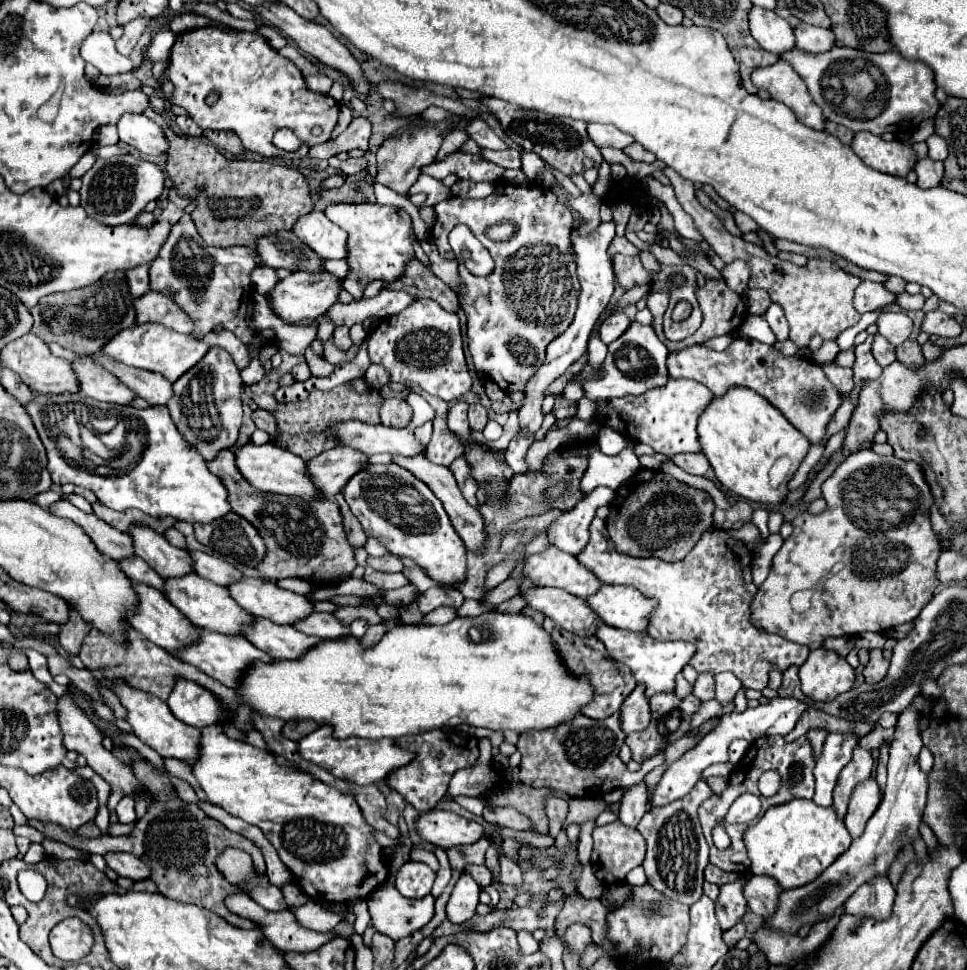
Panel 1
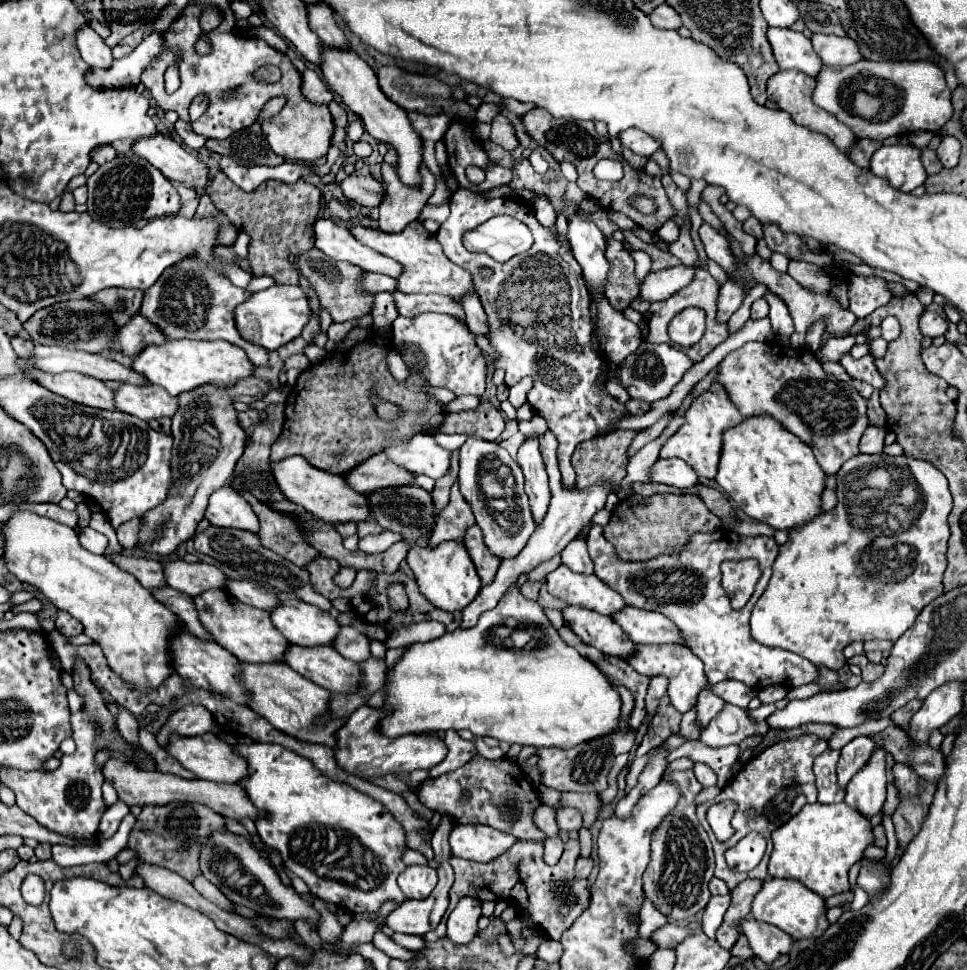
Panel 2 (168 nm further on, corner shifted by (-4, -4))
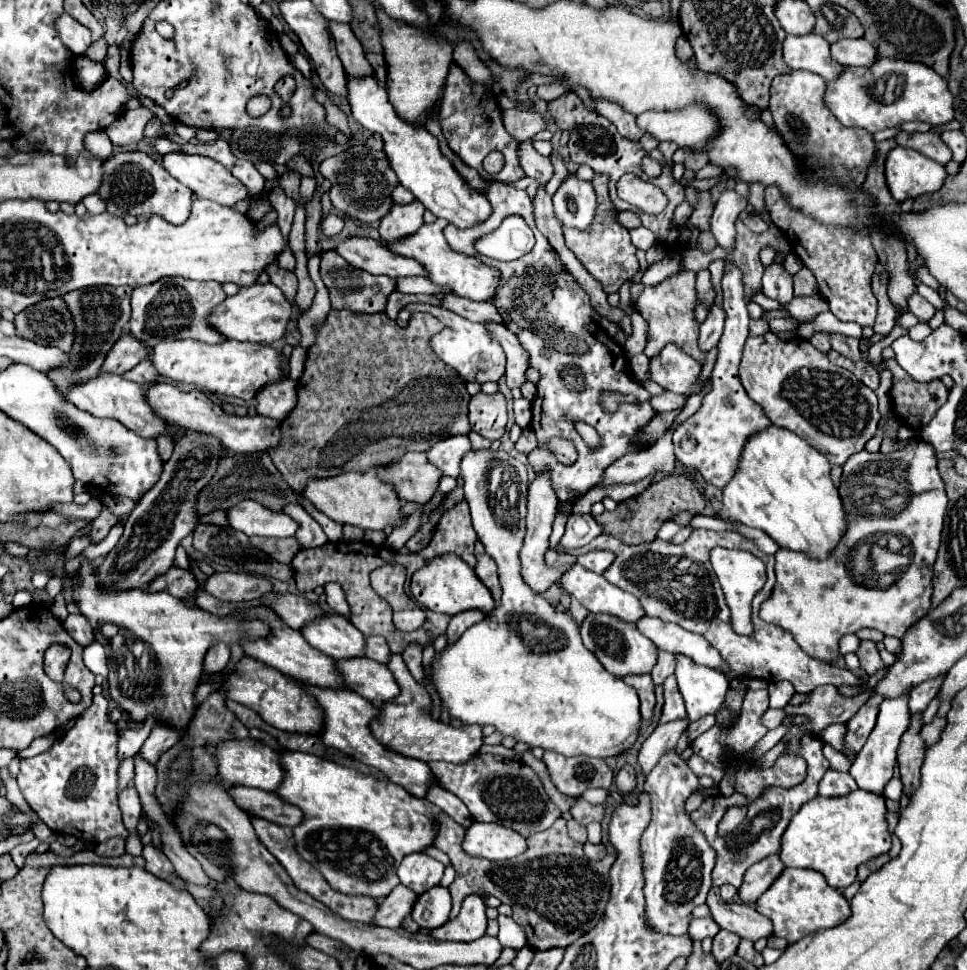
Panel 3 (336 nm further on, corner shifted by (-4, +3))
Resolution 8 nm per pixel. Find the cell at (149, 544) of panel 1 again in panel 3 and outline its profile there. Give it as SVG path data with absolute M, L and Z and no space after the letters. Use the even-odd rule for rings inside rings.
M215 573L207 579L205 591L223 601L251 601L273 593L273 585L265 577L245 573Z

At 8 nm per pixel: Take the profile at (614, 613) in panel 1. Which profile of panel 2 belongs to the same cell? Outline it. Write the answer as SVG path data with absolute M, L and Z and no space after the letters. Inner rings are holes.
M621 608L615 612L613 620L623 628L623 632L633 640L641 644L683 644L679 638L677 626L663 616L661 612L647 612L641 608Z

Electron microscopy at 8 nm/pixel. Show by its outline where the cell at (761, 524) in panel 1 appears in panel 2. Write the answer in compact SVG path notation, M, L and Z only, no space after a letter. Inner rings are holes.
M593 524L587 536L587 544L589 544L589 554L591 560L595 562L595 574L613 590L617 590L627 604L637 606L637 608L647 608L647 610L659 610L663 612L669 620L675 622L675 626L679 628L683 642L703 660L705 664L705 676L711 684L717 684L721 680L739 680L751 688L765 688L771 684L785 684L787 688L797 688L801 684L809 684L817 678L817 668L815 664L811 664L807 658L801 658L799 654L793 654L789 650L783 648L771 648L771 646L763 646L757 640L751 638L749 632L749 614L757 602L757 598L763 594L769 578L771 578L771 566L775 562L775 556L779 554L779 544L773 538L767 536L739 536L733 530L715 530L713 534L697 534L693 536L689 548L681 554L681 556L657 556L653 560L647 562L623 562L617 554L615 548L605 540L603 536L603 528ZM727 560L757 560L759 562L759 570L761 570L761 578L755 586L755 592L751 596L751 600L741 608L741 610L733 610L731 608L731 600L727 596L727 592L721 586L721 564ZM661 572L661 580L653 582L653 574Z

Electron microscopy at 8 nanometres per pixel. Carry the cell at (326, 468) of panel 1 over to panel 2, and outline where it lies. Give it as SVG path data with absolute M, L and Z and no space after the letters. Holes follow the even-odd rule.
M375 454L367 458L363 464L347 472L347 476L343 478L357 492L373 492L379 488L411 484L411 472L393 464L385 454Z

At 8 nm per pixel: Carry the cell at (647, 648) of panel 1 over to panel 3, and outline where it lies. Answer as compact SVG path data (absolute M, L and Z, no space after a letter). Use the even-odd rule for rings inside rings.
M677 655L675 677L687 705L689 721L719 713L729 689L729 679L723 673L697 665L689 657Z

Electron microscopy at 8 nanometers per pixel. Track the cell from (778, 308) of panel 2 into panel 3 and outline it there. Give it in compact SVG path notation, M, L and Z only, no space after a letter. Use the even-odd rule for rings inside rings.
M773 263L763 275L763 293L779 303L789 303L793 299L793 275L783 269L781 263Z

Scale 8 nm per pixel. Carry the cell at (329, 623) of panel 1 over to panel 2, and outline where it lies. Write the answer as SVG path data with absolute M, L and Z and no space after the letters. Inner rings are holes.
M341 626L339 636L335 636L333 648L341 656L345 656L345 658L349 658L353 662L359 662L359 660L365 660L367 656L371 656L369 638L363 636L361 632L357 634L357 628L353 628L353 626Z

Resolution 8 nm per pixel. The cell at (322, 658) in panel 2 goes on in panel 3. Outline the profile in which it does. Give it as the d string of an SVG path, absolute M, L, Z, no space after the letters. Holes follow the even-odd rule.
M349 659L349 661L335 661L339 665L341 675L345 677L345 685L351 691L359 693L369 701L393 701L399 695L397 681L387 665L363 659Z

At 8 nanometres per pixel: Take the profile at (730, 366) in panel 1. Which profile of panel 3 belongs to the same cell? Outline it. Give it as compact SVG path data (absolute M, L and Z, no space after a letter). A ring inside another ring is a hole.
M771 331L761 337L749 337L739 365L739 379L747 395L763 407L765 415L771 419L773 425L789 429L803 437L809 445L819 449L831 465L843 465L853 453L863 451L865 443L875 435L881 419L875 393L847 369L831 365L825 353L817 351L809 341L799 337L781 341Z

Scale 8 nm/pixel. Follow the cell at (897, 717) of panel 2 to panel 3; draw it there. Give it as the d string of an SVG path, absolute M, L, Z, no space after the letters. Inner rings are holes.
M935 677L935 681L923 681L921 685L911 689L909 697L909 709L911 713L921 713L927 709L929 701L939 693L939 685L943 685L943 677Z

